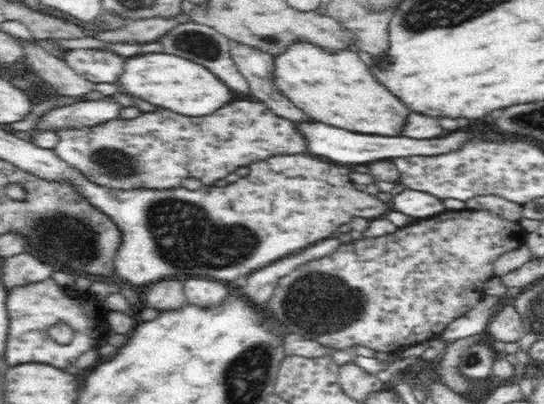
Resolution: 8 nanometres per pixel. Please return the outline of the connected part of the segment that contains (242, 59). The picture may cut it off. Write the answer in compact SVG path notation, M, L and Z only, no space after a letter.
M232 40L230 52L235 65L246 77L253 97L257 97L275 115L289 119L296 124L315 122L315 119L305 114L290 99L283 96L280 89L275 86L272 55Z

